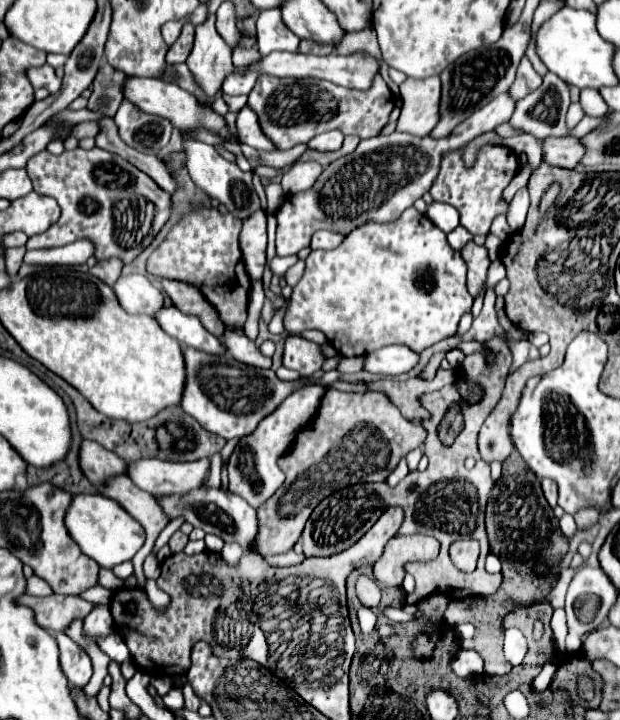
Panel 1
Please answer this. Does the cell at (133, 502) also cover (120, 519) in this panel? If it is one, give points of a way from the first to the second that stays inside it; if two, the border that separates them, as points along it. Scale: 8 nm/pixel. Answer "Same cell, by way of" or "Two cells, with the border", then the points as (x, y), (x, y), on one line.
Two cells, with the border (100, 494), (113, 498), (117, 503), (120, 503), (123, 509), (126, 509), (127, 513), (134, 517), (146, 531), (144, 547), (133, 557), (132, 561)

